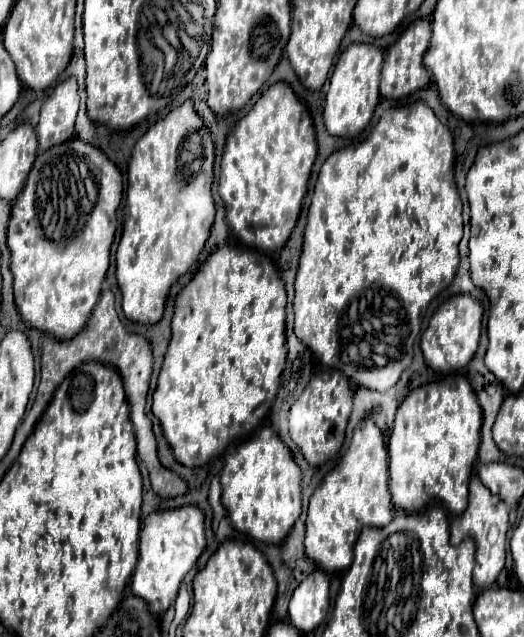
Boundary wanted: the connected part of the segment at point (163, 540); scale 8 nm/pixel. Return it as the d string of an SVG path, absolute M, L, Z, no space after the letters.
M197 506L153 512L143 520L143 530L139 540L139 562L131 578L131 590L135 596L147 602L151 614L159 616L175 602L183 576L195 566L197 558L201 556L205 548L203 520L205 516Z

